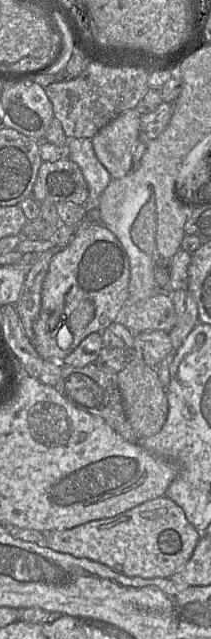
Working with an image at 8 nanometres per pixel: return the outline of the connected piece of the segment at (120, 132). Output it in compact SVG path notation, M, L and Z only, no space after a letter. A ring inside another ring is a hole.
M135 109L124 111L91 139L97 159L112 179L121 179L131 170L133 150L139 140L140 117Z

